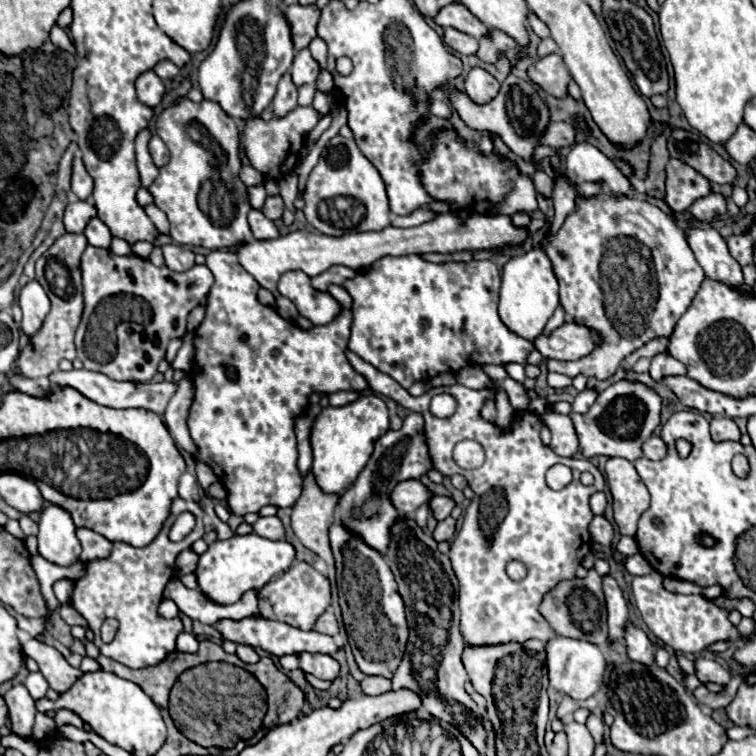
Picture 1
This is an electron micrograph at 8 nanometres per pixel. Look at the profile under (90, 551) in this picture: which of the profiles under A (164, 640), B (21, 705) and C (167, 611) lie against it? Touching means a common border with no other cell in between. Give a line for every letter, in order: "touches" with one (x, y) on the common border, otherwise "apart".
A: touches (103, 557)
B: apart
C: apart

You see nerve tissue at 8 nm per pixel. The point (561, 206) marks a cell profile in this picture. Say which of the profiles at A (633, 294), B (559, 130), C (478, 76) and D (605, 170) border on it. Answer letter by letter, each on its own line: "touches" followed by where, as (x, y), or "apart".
A: touches (564, 218)
B: apart
C: apart
D: touches (570, 180)

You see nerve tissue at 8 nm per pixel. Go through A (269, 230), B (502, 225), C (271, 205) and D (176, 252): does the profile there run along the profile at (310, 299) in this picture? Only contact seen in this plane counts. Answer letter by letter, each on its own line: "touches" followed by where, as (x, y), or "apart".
A: apart
B: touches (290, 270)
C: apart
D: apart

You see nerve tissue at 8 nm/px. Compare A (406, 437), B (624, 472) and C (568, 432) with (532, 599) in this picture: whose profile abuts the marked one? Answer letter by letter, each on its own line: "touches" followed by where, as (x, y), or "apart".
A: touches (425, 436)
B: touches (605, 481)
C: touches (558, 454)

